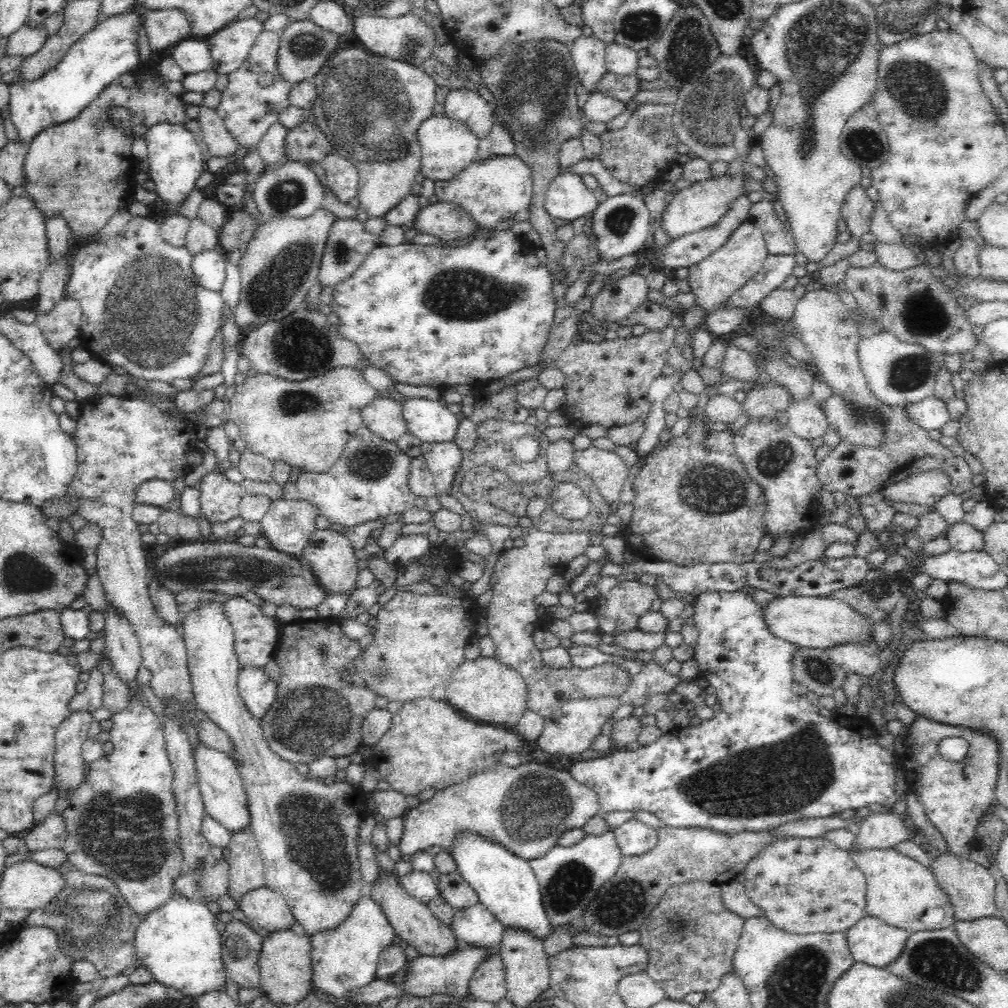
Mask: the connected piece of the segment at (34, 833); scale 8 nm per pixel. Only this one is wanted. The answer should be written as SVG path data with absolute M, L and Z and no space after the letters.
M52 810L46 814L42 820L34 820L34 823L27 829L24 843L26 850L46 850L47 848L57 848L63 850L68 838L68 830L63 812Z

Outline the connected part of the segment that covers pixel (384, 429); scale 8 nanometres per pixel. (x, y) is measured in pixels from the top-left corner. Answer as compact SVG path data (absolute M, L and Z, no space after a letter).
M376 397L360 410L360 417L362 424L384 441L397 441L407 433L402 405L396 400Z

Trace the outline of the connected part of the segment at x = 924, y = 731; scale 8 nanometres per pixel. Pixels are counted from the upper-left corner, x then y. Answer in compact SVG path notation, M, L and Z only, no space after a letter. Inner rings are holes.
M916 715L907 734L900 738L898 754L908 786L917 794L928 820L939 830L951 852L960 858L969 858L980 815L995 802L1001 757L997 738L973 728ZM948 736L961 736L968 741L967 755L960 762L946 760L937 753L938 742Z

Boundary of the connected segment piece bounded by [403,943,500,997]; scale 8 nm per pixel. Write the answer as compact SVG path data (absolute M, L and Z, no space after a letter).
M459 943L450 954L440 956L418 955L412 962L410 970L403 982L405 994L412 996L428 997L431 994L447 994L453 997L466 996L468 984L476 969L494 953L500 953L500 948L486 948L485 946L474 946Z

